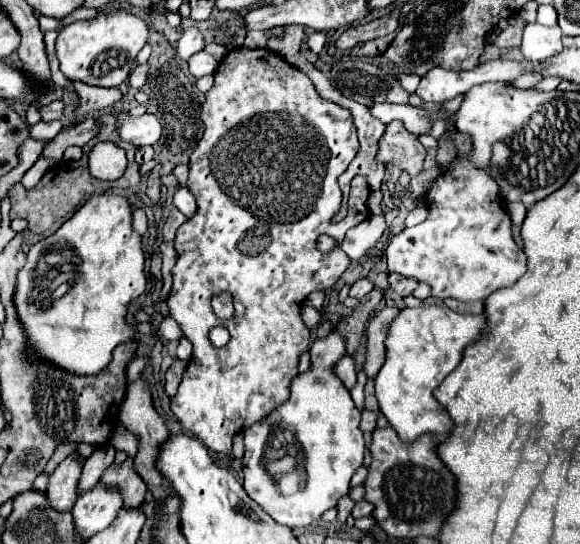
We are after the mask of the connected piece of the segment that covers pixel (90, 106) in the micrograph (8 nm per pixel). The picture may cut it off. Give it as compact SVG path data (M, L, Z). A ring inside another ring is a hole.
M71 81L71 83L73 83L73 87L75 87L75 91L79 93L79 99L81 99L81 105L77 107L77 115L115 105L123 97L123 93L119 89L115 89L115 87L101 89L101 87L85 85L81 81Z

